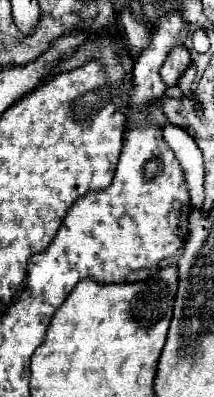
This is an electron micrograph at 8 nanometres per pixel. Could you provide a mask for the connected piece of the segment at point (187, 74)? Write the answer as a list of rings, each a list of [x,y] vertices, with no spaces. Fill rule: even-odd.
[[[190,63],[188,69],[186,69],[186,71],[180,75],[180,79],[178,79],[178,87],[184,91],[184,95],[190,95],[190,85],[192,85],[194,77],[196,77],[196,65]]]

